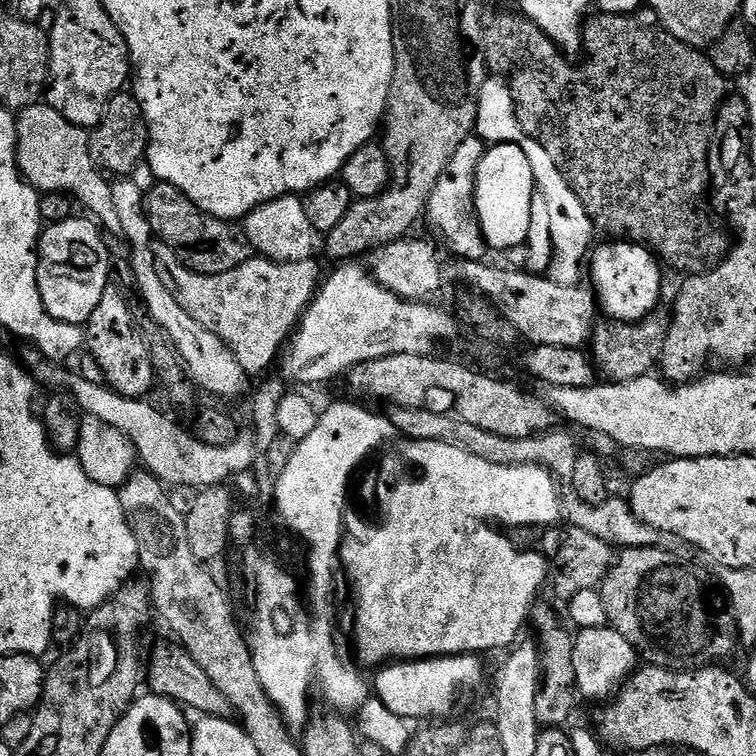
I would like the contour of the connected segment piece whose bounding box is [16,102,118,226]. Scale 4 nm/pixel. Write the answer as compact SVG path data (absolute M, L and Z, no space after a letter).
M46 102L29 104L18 112L16 166L21 176L41 194L67 194L101 225L116 224L114 198L109 177L90 158L88 132L74 126Z

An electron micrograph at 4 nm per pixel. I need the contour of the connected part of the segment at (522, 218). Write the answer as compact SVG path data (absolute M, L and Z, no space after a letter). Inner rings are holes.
M498 144L485 151L482 166L474 173L474 211L489 249L521 247L527 241L531 200L537 190L530 158L516 144Z

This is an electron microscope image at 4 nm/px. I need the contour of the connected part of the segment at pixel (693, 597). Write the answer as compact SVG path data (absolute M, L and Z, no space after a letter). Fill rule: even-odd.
M625 548L615 559L612 567L609 568L608 574L604 577L604 581L599 589L602 594L603 601L606 607L606 614L609 622L609 627L620 633L622 638L626 638L635 649L639 659L647 662L653 668L673 668L675 672L694 672L701 668L707 668L715 665L723 656L728 656L732 652L732 643L735 645L738 640L736 630L736 619L732 617L730 611L730 601L727 595L721 594L719 591L708 592L704 596L704 580L692 568L687 568L684 564L679 564L677 553L668 552L662 548Z

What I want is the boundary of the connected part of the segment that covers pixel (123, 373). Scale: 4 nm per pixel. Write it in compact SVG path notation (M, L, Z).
M105 290L94 314L90 314L86 325L86 352L102 366L102 374L109 388L119 396L144 398L154 388L154 373L146 346L136 329L136 323L130 318L123 295L118 291Z

